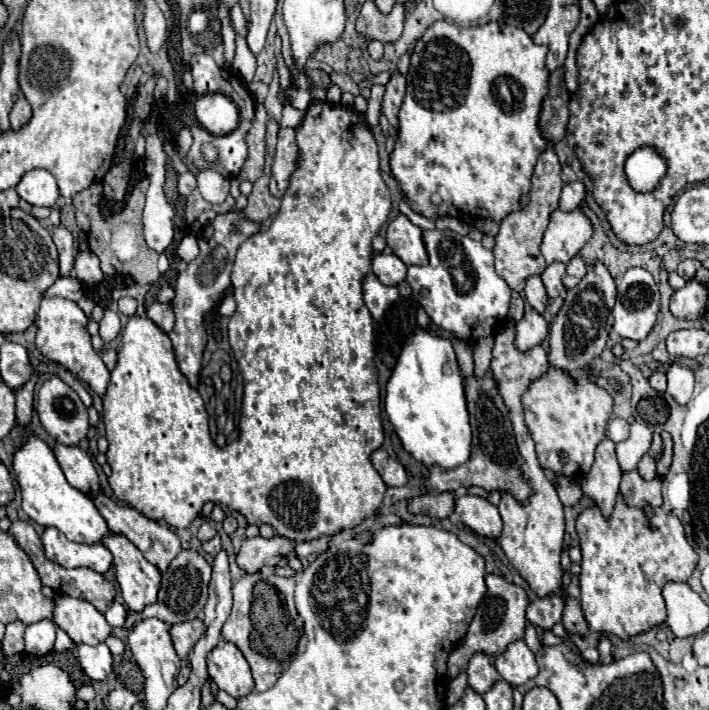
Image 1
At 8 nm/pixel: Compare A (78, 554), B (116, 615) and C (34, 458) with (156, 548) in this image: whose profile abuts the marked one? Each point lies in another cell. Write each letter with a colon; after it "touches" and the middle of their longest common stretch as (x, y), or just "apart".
A: apart
B: apart
C: touches (99, 512)

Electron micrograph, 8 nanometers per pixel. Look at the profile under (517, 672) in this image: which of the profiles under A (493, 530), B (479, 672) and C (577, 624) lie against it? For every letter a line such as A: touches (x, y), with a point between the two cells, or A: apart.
A: apart
B: touches (495, 668)
C: apart

